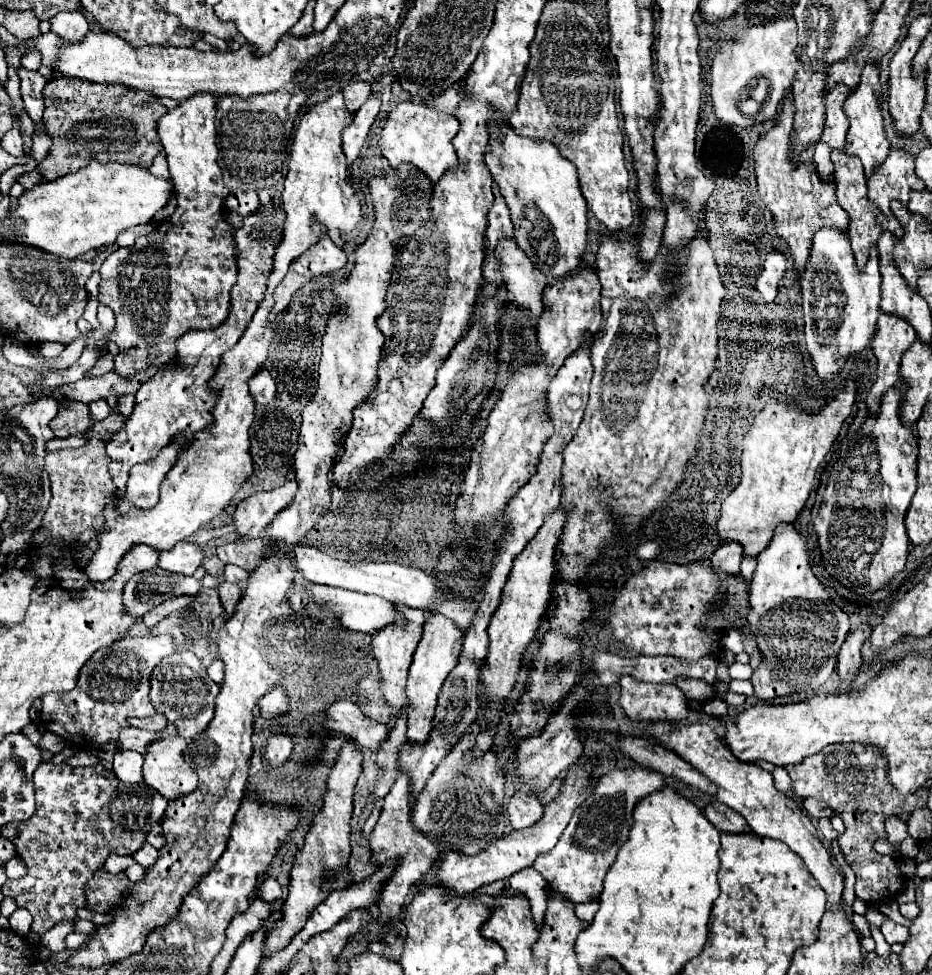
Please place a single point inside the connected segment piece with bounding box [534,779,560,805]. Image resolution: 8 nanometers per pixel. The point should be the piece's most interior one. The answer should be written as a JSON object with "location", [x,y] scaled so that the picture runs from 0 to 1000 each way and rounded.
{"location":[590,813]}

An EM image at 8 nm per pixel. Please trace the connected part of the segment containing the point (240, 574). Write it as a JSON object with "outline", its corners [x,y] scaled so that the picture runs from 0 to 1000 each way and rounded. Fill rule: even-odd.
{"outline":[[[240,579],[240,594],[247,596],[247,598],[253,598],[258,600],[260,604],[264,602],[264,596],[266,596],[266,588],[258,582],[251,582],[251,579]]]}

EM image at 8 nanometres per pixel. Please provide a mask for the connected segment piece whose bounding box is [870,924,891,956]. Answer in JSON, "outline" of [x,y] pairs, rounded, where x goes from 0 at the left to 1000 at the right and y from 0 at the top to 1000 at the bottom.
{"outline":[[[933,948],[935,960],[939,965],[940,972],[939,975],[942,979],[948,981],[954,979],[956,977],[956,970],[951,966],[948,960],[946,959],[943,952]]]}

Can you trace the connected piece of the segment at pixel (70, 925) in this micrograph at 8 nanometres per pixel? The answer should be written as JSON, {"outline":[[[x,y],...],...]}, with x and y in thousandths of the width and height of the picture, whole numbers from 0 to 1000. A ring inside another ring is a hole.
{"outline":[[[69,945],[69,947],[60,947],[54,954],[45,959],[45,971],[49,971],[57,978],[64,977],[71,973],[70,962],[73,957],[79,955],[79,947],[82,945]]]}

